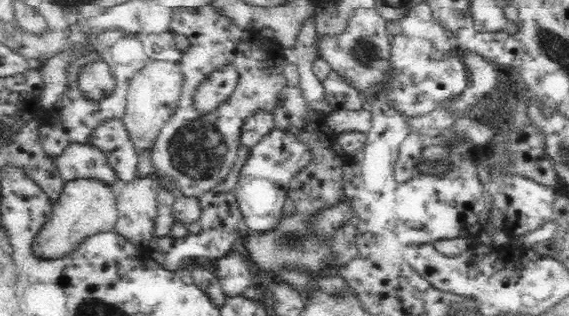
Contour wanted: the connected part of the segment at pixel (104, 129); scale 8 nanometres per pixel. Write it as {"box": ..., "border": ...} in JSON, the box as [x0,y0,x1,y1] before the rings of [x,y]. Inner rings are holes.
{"box":[86,118,142,182],"border":[[[122,118],[102,120],[89,134],[86,144],[96,147],[106,156],[108,167],[116,173],[118,182],[135,180],[142,173],[141,157],[129,140]]]}

